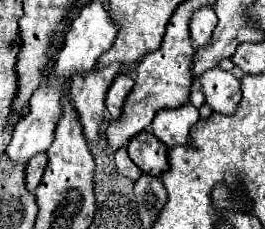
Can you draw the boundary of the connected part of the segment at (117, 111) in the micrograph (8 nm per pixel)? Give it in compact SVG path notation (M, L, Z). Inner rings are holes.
M119 73L113 79L113 83L109 87L109 93L107 93L107 99L105 99L105 107L107 107L107 111L111 113L113 119L117 119L121 115L121 107L123 107L125 99L127 99L129 91L133 89L133 83L135 81L125 73Z

